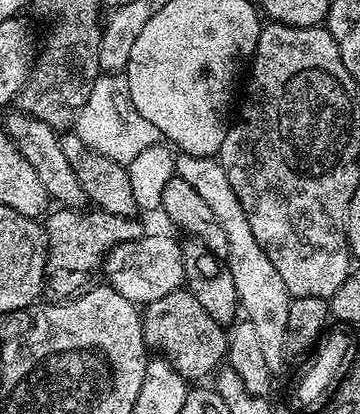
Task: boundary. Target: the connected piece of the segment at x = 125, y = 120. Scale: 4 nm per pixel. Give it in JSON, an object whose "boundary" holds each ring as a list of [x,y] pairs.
{"boundary":[[[104,73],[96,79],[90,96],[76,116],[74,133],[88,148],[127,166],[143,149],[163,140],[160,130],[138,113],[130,99],[128,78],[122,73]]]}

